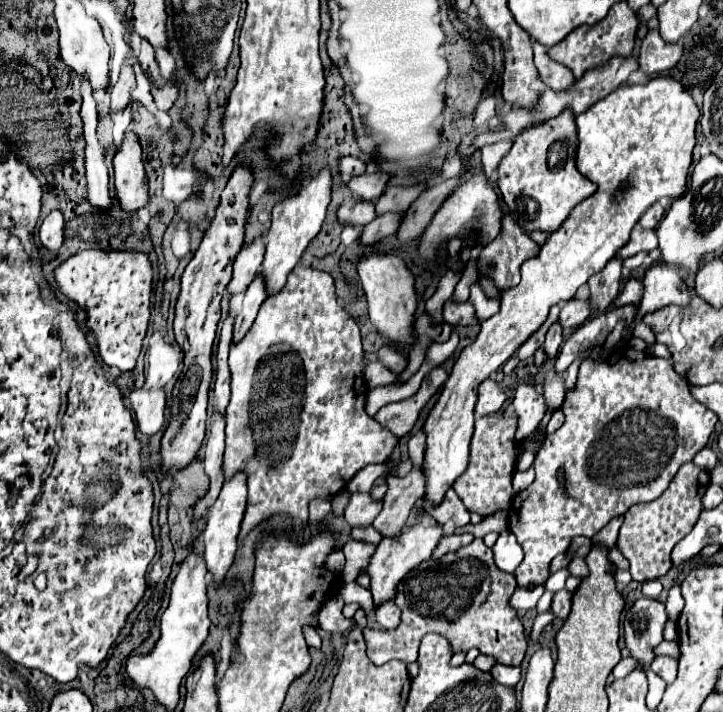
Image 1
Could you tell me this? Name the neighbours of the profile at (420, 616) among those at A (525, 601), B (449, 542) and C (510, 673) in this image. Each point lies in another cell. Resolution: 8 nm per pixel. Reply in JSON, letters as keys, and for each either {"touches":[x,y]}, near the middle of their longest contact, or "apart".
{"A":{"touches":[508,600]},"B":{"touches":[452,551]},"C":{"touches":[507,664]}}

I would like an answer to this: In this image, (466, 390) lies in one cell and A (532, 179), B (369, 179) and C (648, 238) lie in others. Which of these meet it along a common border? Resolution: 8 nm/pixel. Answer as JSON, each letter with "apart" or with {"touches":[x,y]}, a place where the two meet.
{"A":{"touches":[580,174]},"B":"apart","C":{"touches":[625,243]}}

